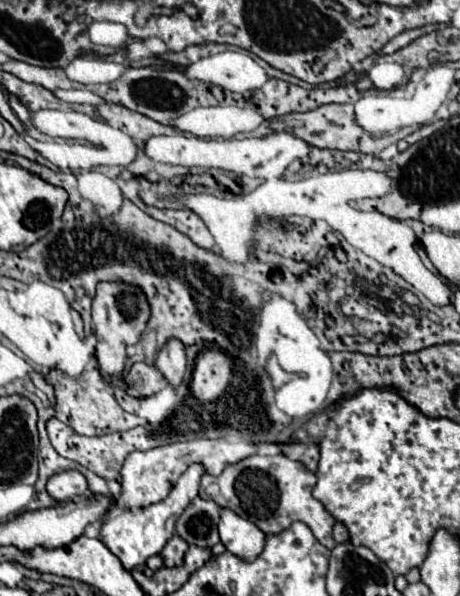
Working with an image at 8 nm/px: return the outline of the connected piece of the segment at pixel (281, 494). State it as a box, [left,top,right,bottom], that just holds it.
[199,454,337,550]

